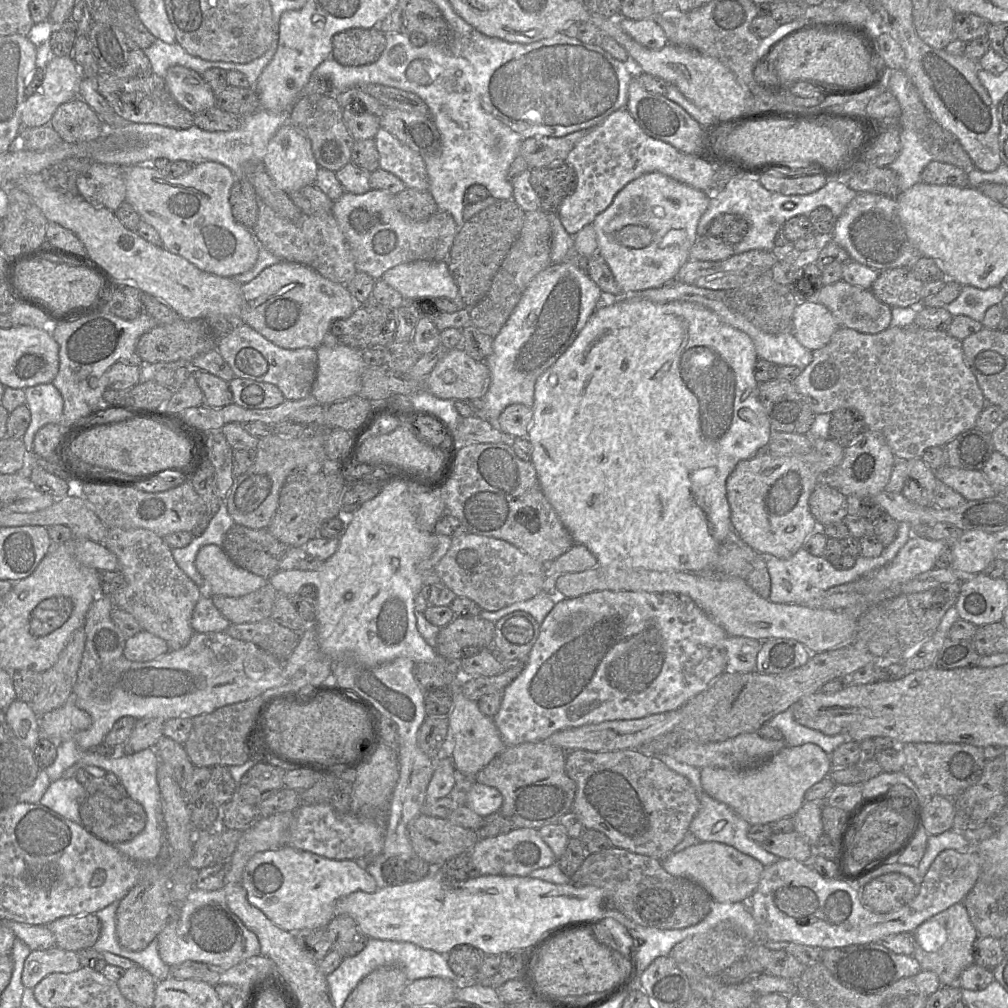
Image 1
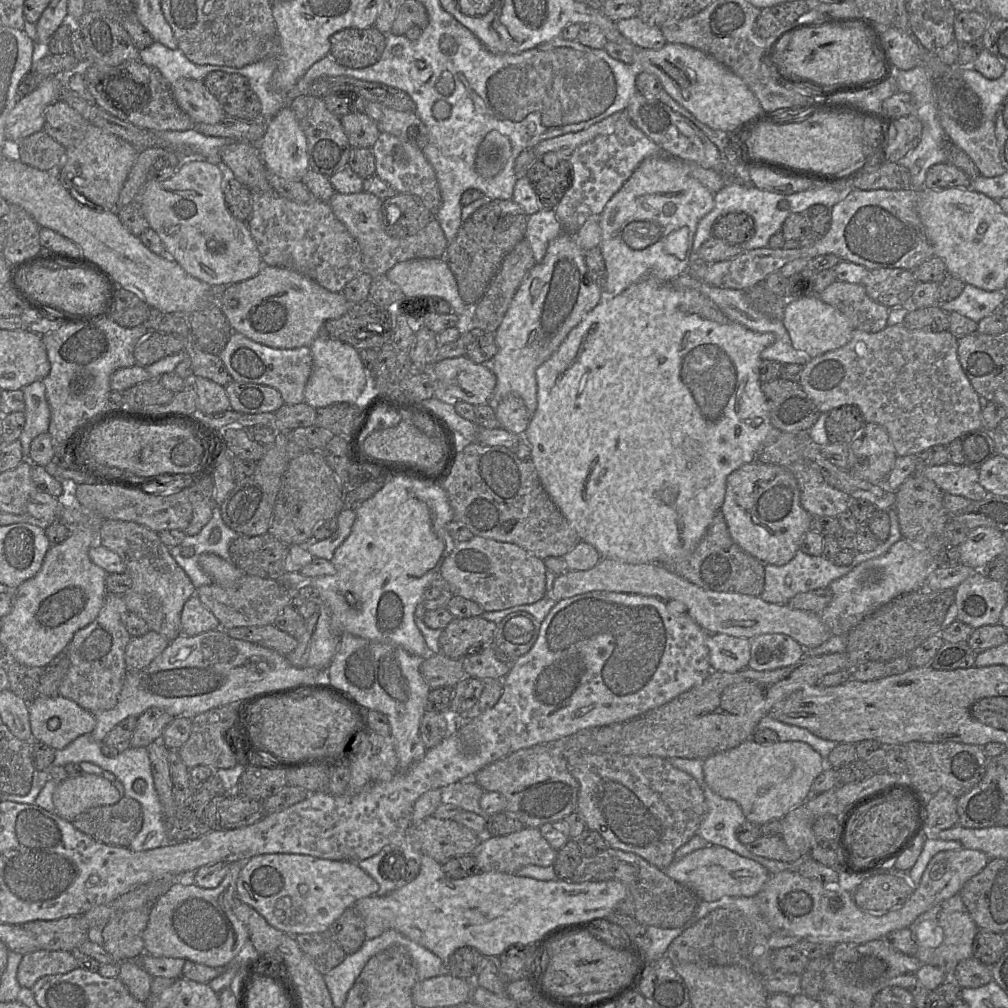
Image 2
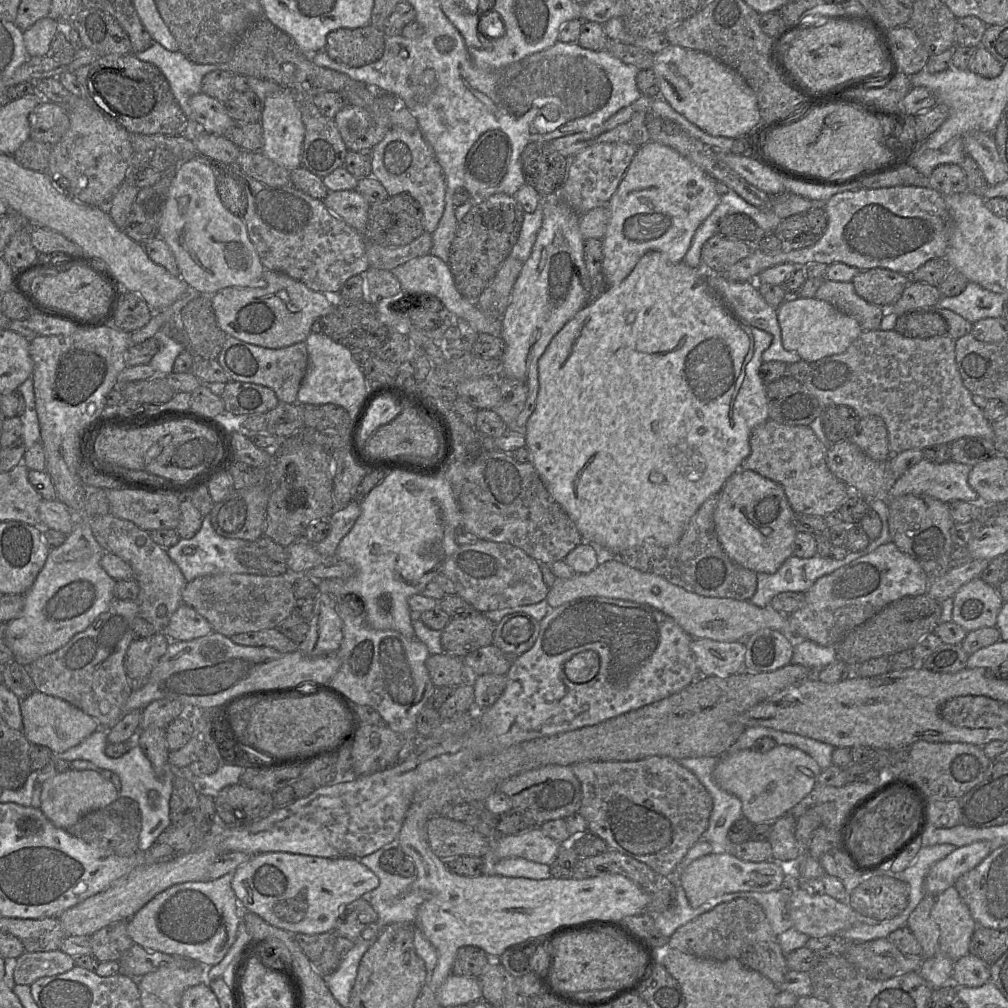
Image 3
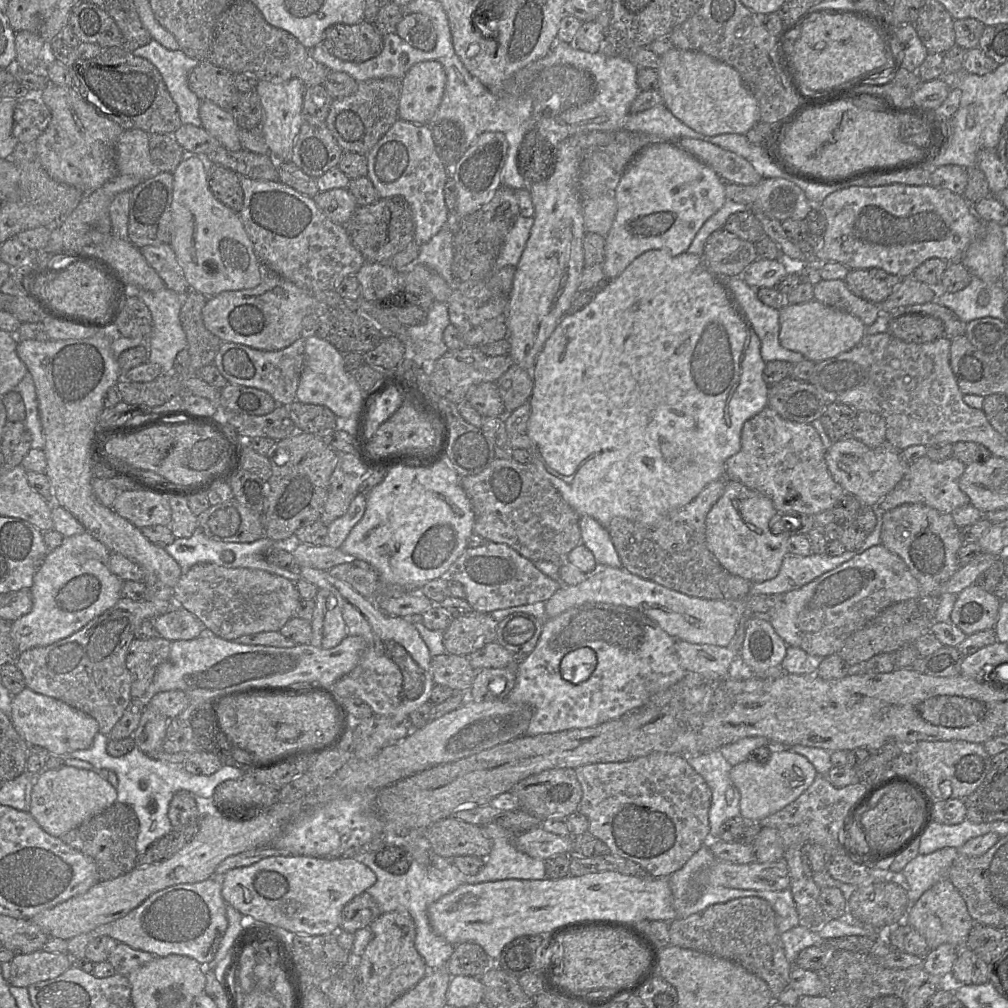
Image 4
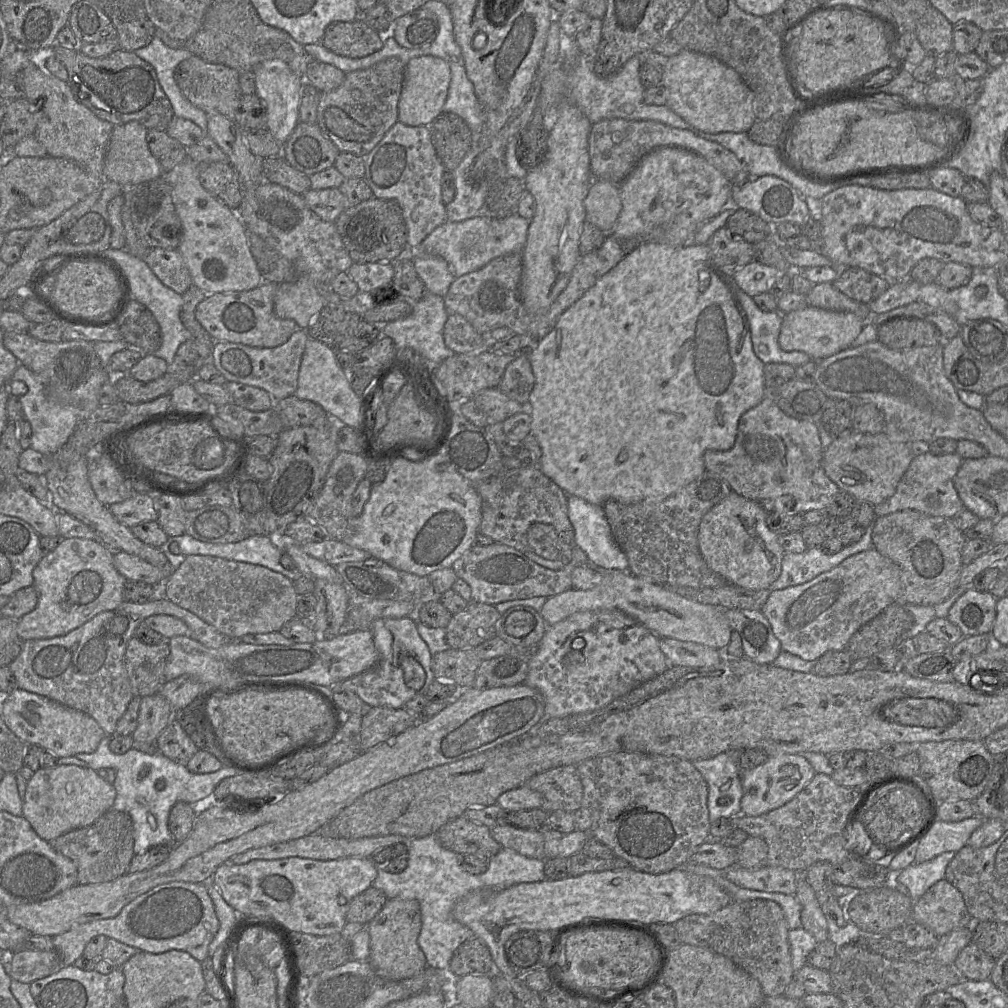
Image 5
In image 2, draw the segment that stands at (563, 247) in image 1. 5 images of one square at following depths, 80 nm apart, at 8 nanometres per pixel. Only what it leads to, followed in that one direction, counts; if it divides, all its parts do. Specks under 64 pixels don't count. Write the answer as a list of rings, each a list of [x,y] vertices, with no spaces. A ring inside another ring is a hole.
[[[541,208],[528,216],[524,238],[528,240],[537,263],[545,256],[549,242],[562,233],[555,209]]]

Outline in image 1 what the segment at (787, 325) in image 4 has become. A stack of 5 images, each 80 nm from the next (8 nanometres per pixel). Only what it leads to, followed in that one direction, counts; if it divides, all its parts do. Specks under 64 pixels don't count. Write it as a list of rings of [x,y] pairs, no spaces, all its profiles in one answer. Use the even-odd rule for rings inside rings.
[[[816,300],[800,301],[793,312],[792,335],[805,348],[821,349],[840,327],[831,312]]]

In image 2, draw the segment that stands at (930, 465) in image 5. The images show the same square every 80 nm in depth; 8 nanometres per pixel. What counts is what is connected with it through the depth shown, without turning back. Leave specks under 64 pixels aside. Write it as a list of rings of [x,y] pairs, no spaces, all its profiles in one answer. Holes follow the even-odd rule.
[[[948,462],[943,465],[921,465],[919,471],[944,493],[962,496],[971,501],[981,501],[988,495],[979,483],[979,471],[976,468]]]

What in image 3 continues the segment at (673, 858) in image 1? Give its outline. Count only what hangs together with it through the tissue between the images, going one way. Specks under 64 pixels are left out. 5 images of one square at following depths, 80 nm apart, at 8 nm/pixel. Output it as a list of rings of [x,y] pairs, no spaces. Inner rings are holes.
[[[716,850],[689,864],[683,871],[679,883],[686,893],[689,904],[696,908],[707,900],[726,893],[742,891],[769,892],[777,890],[782,887],[783,881],[783,866],[774,860],[749,862],[740,860],[730,852]]]

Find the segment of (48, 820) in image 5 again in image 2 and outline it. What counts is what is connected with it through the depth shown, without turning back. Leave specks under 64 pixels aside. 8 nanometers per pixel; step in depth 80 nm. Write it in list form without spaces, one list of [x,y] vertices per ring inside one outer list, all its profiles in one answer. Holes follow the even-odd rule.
[[[82,773],[57,784],[53,792],[54,813],[73,821],[88,809],[113,805],[121,798],[114,784],[102,775]]]

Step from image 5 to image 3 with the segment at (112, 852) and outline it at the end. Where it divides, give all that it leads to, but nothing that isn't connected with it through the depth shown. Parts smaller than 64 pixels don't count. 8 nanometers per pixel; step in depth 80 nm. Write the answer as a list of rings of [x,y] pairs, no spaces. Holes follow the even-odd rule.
[[[119,797],[108,806],[91,811],[66,831],[94,848],[104,849],[119,856],[130,856],[138,850],[141,831],[141,812],[138,803],[128,797]]]

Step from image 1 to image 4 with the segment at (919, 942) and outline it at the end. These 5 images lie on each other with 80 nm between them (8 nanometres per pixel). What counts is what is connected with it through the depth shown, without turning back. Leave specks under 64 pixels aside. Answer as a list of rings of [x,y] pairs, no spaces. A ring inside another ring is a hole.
[[[948,879],[939,881],[924,892],[908,911],[904,922],[912,926],[926,940],[931,950],[946,943],[958,949],[965,947],[968,935],[975,924],[963,897]]]

